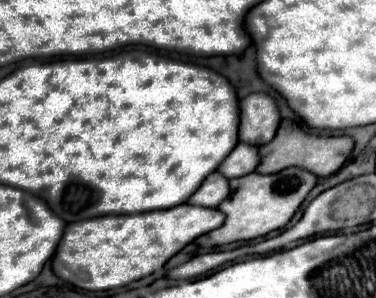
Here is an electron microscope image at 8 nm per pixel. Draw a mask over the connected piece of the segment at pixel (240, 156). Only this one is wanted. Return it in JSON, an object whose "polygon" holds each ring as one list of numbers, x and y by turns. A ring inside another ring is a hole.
{"polygon":[[238,144,230,156,216,168,222,176,226,176,228,180,230,178,240,178,240,176,246,176,250,172,256,170,256,164,258,164,258,148,248,148,246,144]]}

